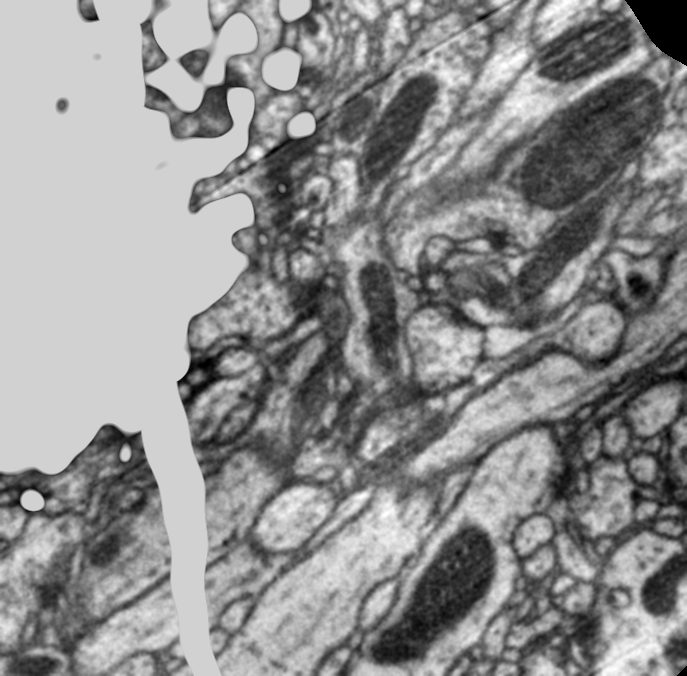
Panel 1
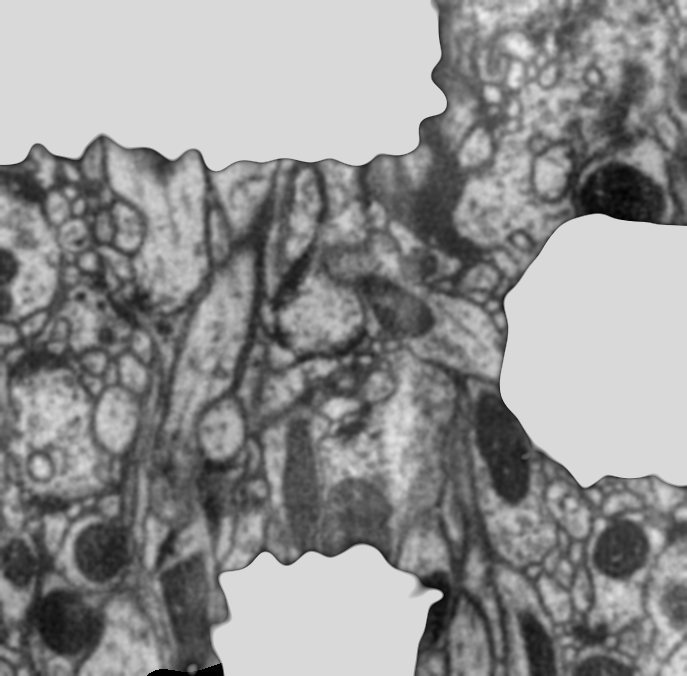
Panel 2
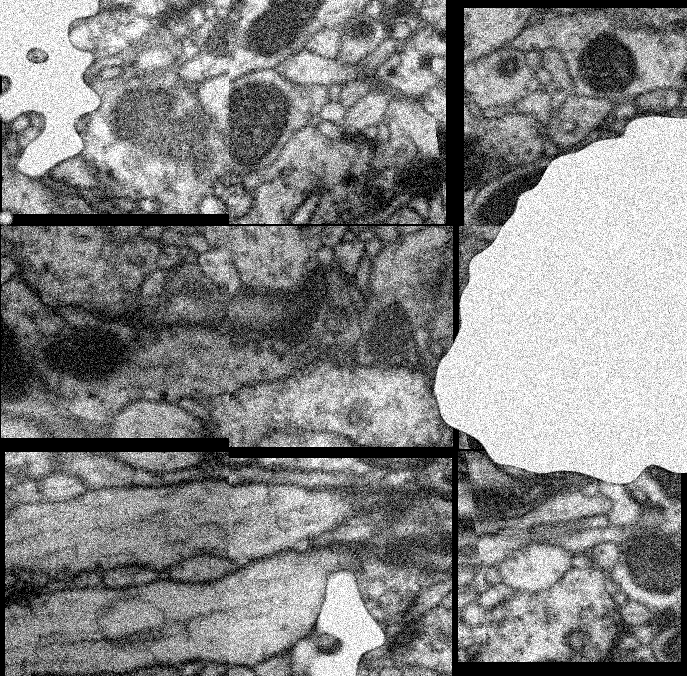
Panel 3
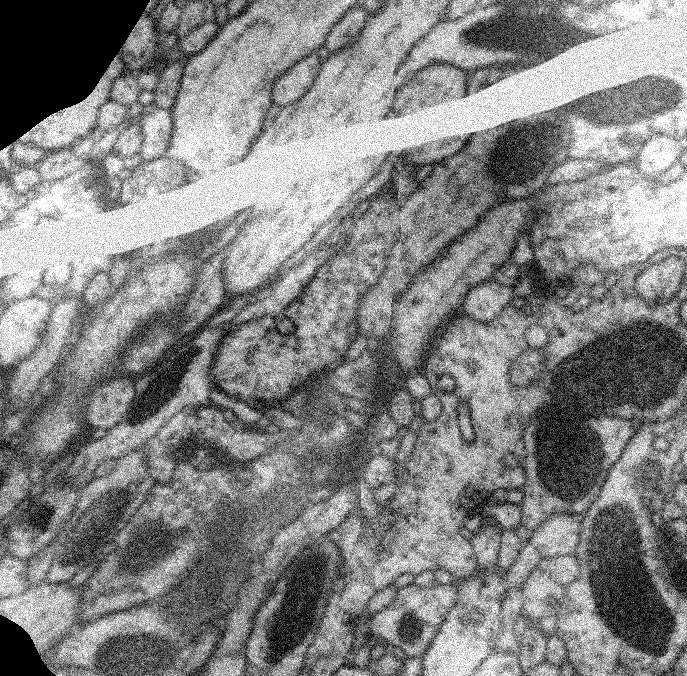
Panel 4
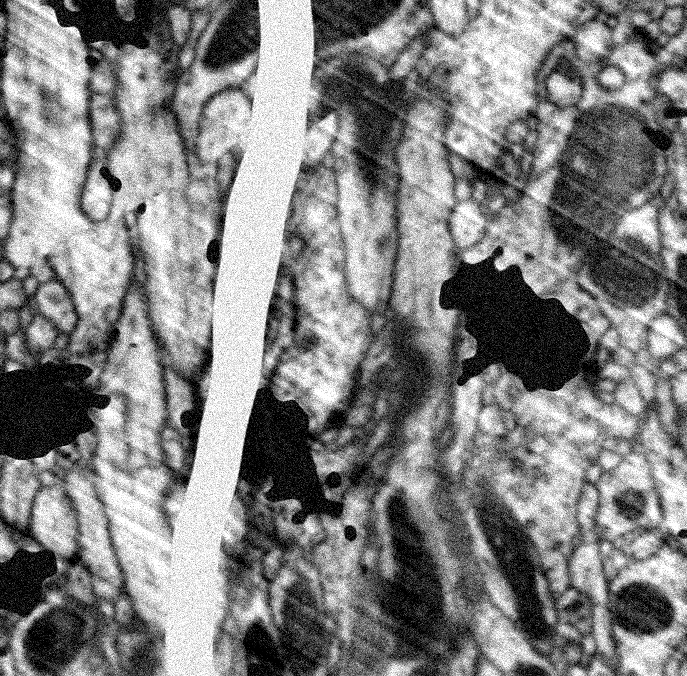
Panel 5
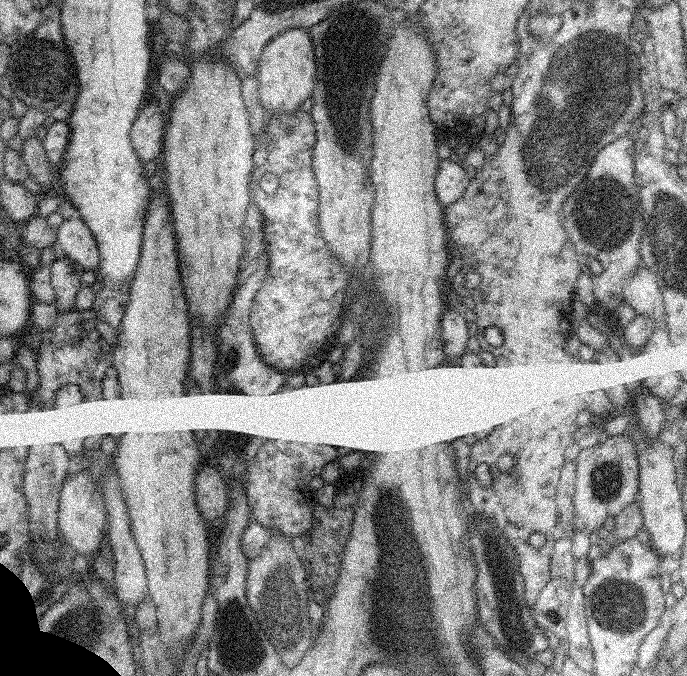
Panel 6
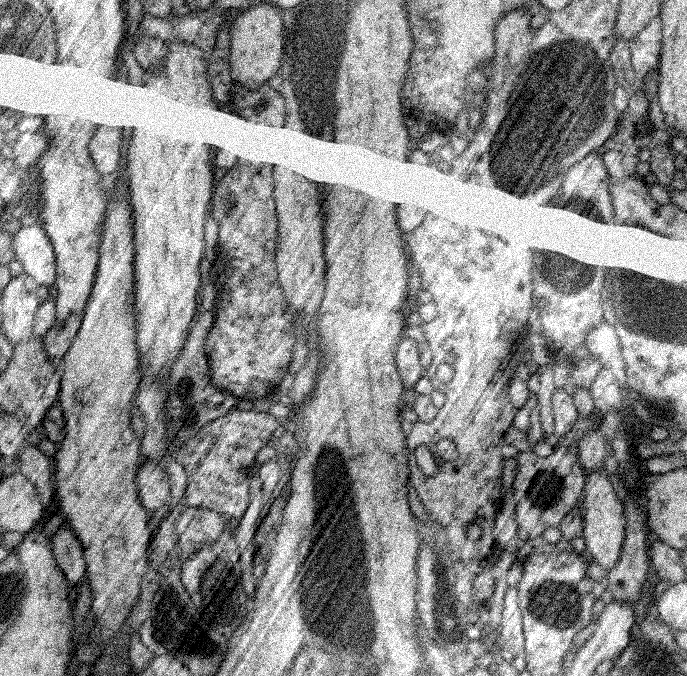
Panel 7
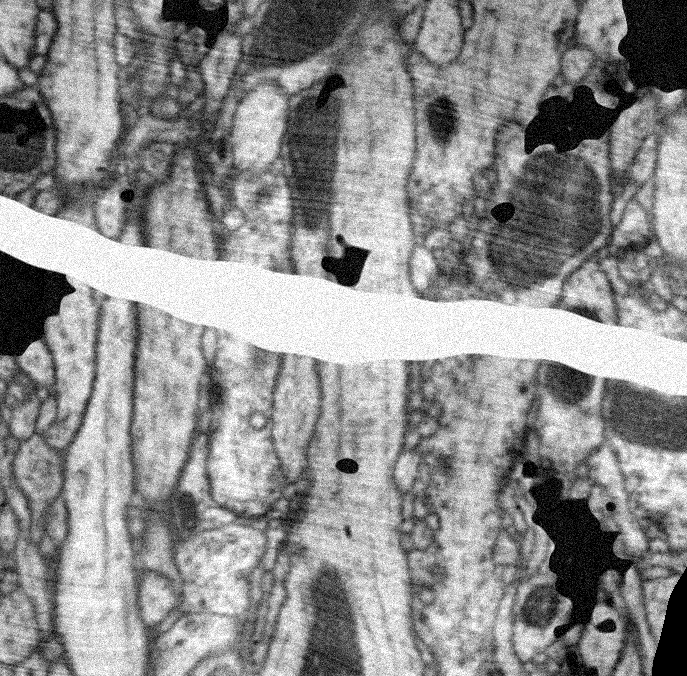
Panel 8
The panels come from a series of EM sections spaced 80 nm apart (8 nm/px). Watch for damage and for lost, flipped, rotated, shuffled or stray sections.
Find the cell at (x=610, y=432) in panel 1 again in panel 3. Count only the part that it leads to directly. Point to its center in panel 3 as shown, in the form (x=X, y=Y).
(x=488, y=550)

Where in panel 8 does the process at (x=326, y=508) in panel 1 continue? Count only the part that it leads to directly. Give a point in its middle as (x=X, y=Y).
(x=260, y=120)

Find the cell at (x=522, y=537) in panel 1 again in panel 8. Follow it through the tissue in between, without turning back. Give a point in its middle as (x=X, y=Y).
(x=31, y=355)

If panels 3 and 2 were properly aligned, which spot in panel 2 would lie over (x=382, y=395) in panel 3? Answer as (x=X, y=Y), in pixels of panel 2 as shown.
(x=339, y=299)

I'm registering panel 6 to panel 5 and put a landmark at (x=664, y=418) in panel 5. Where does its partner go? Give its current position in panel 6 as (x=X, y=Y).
(x=642, y=393)

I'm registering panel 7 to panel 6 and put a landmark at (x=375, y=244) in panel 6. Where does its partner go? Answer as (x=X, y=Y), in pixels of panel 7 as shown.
(x=330, y=273)

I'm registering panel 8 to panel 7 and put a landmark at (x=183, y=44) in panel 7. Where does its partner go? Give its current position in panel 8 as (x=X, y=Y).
(x=184, y=139)

